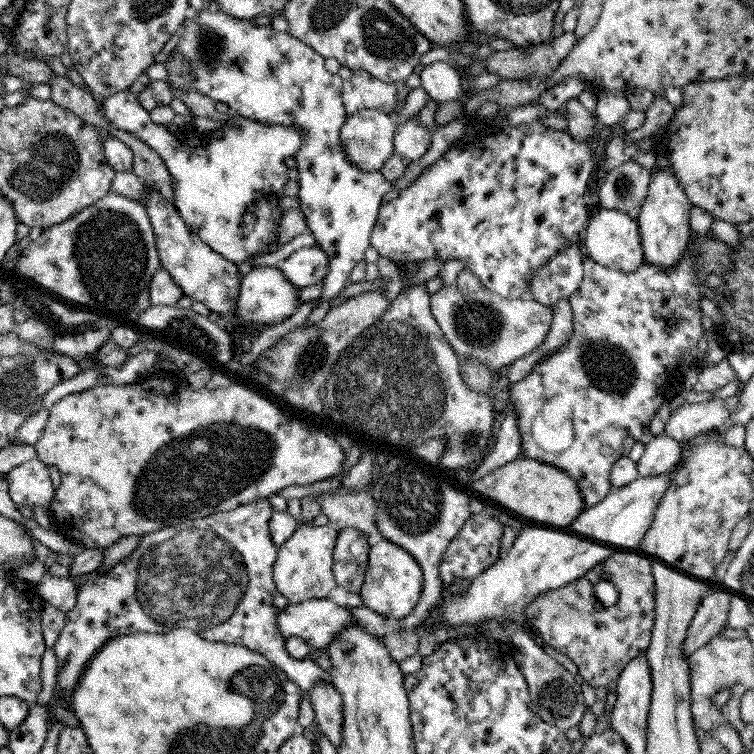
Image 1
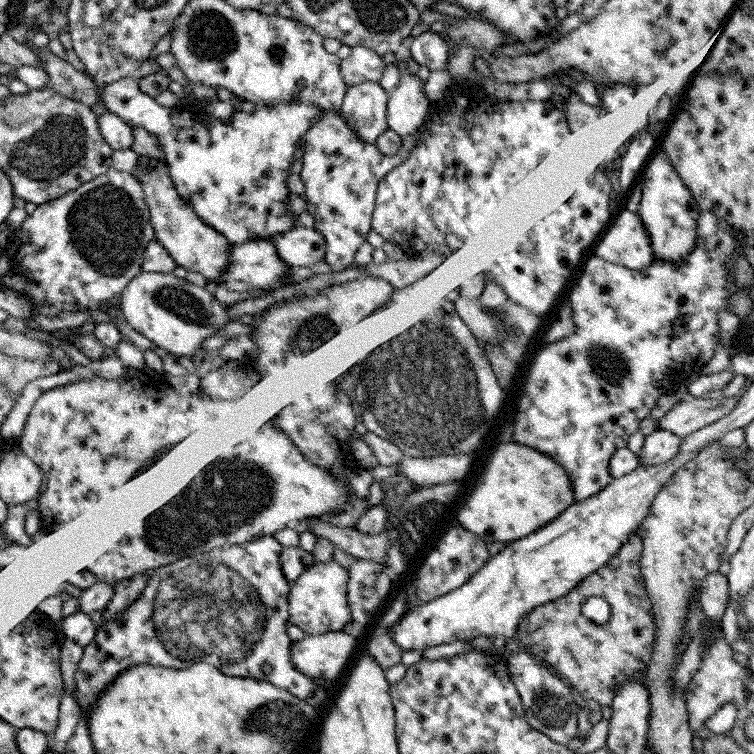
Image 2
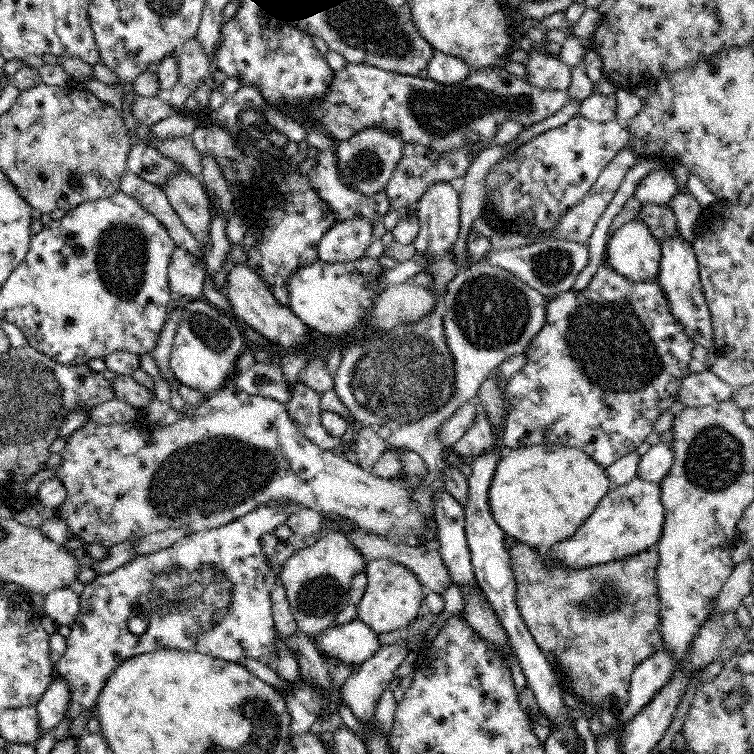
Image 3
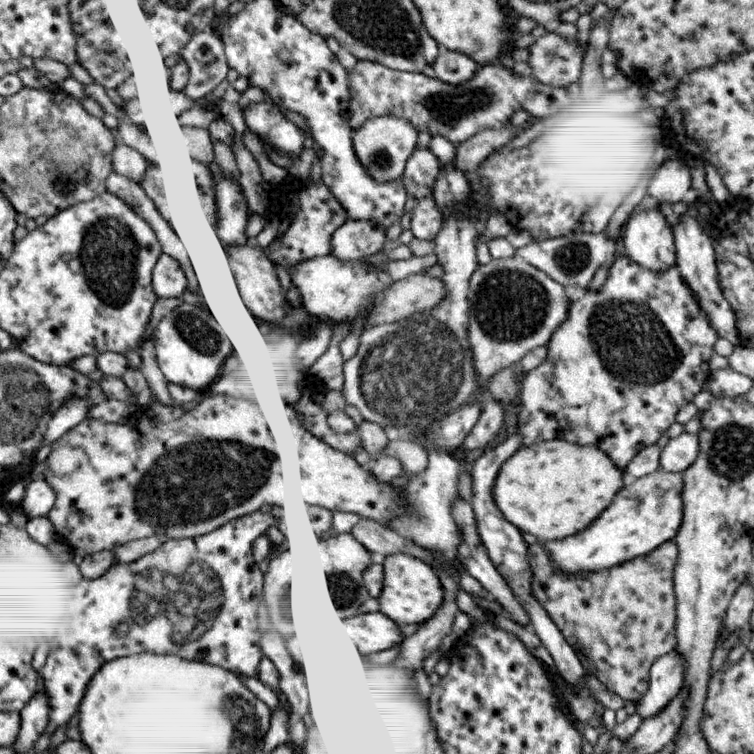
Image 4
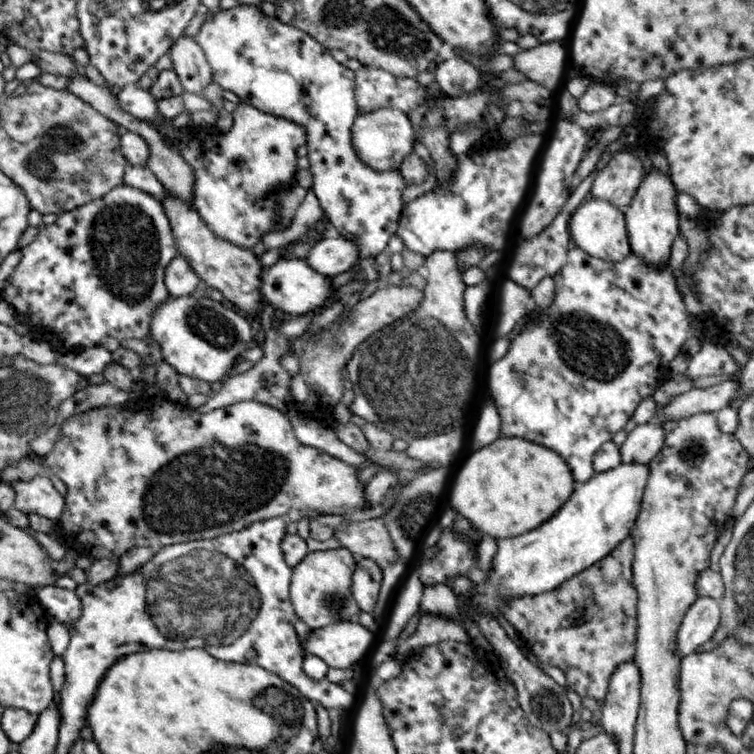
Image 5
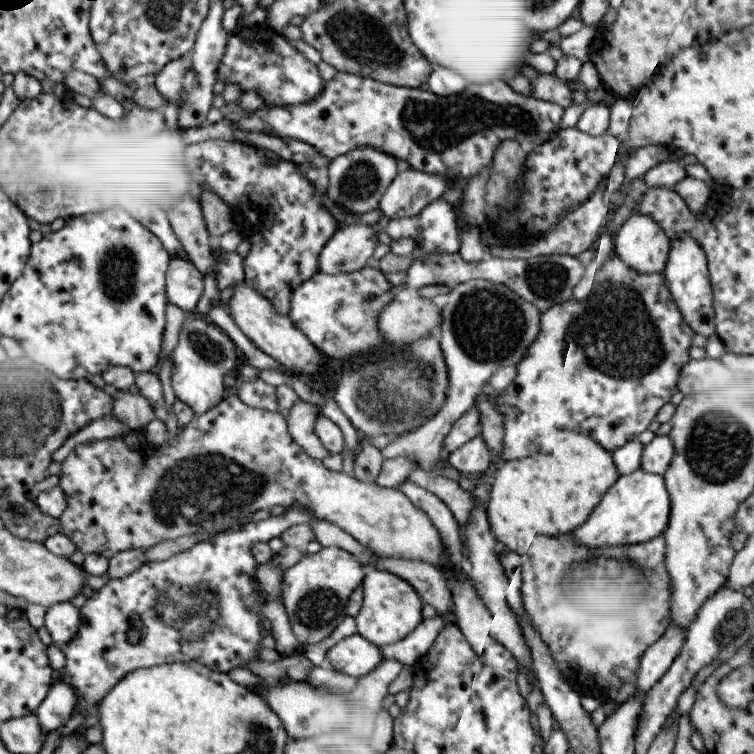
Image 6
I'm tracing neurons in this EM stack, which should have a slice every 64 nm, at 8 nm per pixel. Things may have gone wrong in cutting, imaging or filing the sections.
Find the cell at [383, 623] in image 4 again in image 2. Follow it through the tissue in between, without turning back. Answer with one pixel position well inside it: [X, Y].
[330, 657]

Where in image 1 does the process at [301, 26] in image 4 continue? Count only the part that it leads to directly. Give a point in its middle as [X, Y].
[265, 75]

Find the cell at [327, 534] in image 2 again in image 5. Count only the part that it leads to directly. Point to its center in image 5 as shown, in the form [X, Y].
[369, 539]

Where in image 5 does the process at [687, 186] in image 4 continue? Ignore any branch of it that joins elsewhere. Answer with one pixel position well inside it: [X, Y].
[617, 183]

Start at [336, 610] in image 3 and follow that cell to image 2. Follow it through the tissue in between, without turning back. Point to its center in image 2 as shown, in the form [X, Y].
[318, 603]

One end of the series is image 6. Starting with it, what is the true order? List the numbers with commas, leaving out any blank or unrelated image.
6, 3, 4, 5, 1, 2

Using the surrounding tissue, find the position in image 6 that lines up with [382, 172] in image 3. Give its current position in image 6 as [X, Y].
[378, 184]

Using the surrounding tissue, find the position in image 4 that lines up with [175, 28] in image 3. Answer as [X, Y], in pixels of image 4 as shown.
[188, 24]

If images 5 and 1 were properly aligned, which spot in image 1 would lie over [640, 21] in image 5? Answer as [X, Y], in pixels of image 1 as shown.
[654, 29]

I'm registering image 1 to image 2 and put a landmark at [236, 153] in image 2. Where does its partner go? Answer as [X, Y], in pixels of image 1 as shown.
[232, 171]

